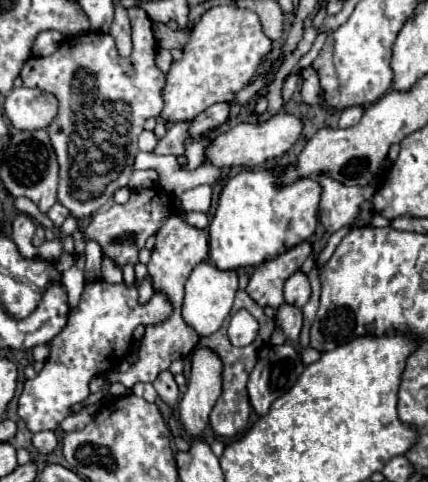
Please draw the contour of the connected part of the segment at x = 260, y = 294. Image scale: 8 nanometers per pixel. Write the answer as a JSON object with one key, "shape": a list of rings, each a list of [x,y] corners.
{"shape":[[[309,241],[299,243],[297,247],[289,249],[287,253],[279,255],[273,261],[265,261],[263,265],[255,267],[247,285],[249,297],[259,305],[259,307],[273,307],[277,309],[283,305],[283,285],[289,275],[293,275],[303,261],[311,255],[313,245]]]}

